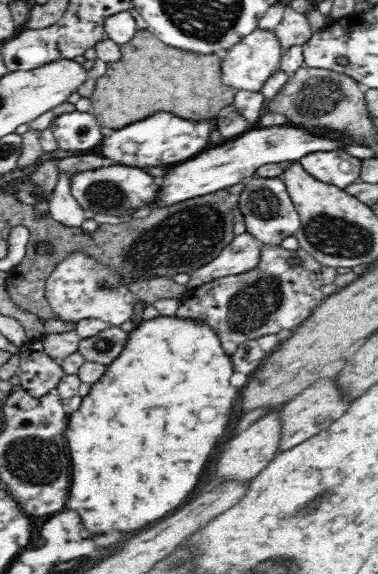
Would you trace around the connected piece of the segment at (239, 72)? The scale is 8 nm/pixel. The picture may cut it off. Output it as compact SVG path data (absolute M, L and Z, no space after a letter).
M255 28L251 34L226 51L226 56L222 58L222 82L237 91L261 92L266 80L279 70L282 53L282 46L274 32Z

